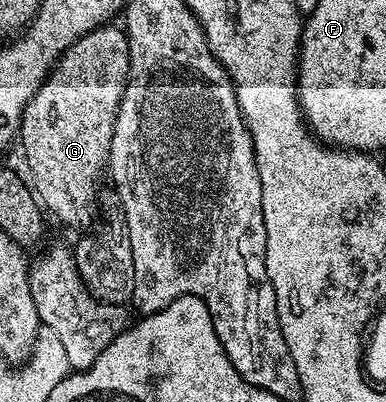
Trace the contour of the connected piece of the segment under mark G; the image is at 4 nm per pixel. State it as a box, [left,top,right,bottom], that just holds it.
[19,25,129,227]

